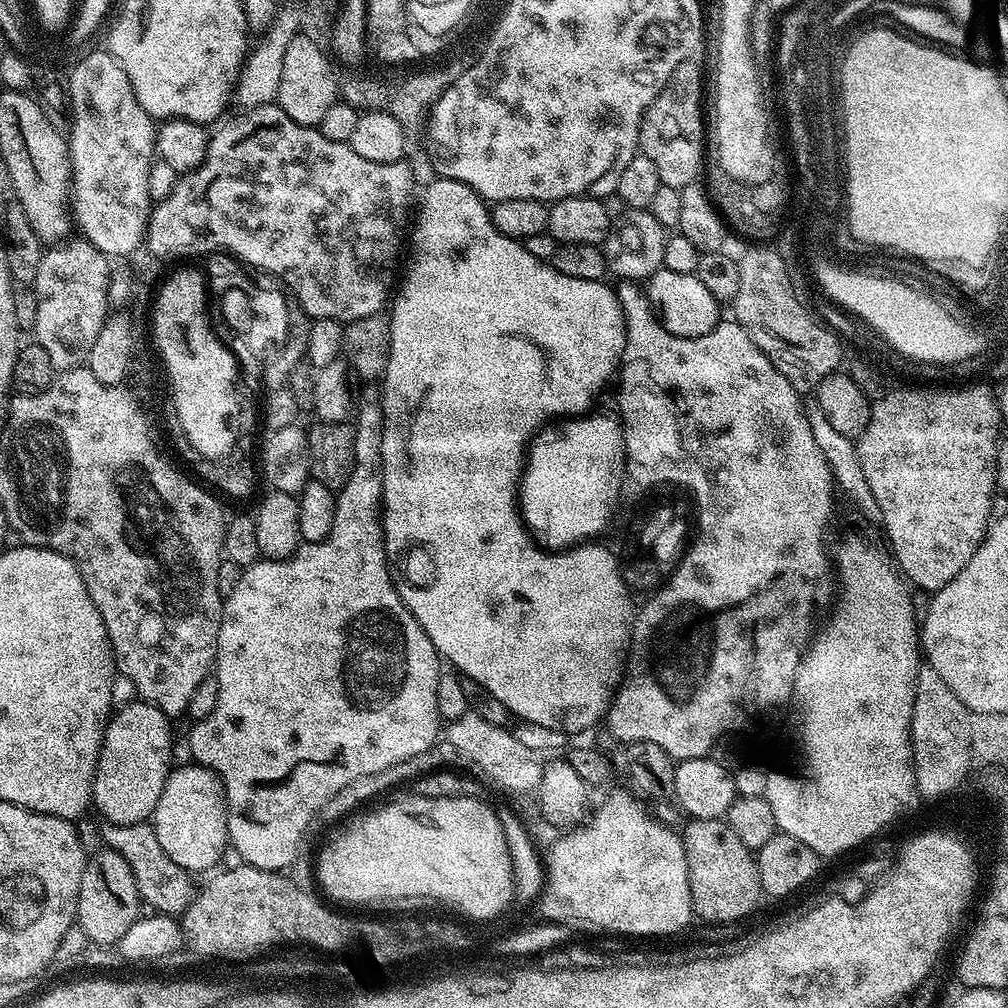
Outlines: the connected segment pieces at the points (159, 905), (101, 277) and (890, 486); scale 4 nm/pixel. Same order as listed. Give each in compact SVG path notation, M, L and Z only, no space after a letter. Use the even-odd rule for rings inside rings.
M151 823L142 824L100 824L100 834L107 847L113 848L126 862L130 862L130 870L134 870L134 882L138 882L140 899L149 909L157 913L179 917L187 910L198 895L198 887L193 873L187 868L178 866L174 858L170 858L162 850L162 842L158 842L158 834Z
M83 238L77 240L76 242L68 240L49 247L41 255L40 265L36 267L35 289L38 314L36 315L34 340L42 346L42 350L46 350L46 354L50 354L50 362L54 362L57 370L78 368L87 361L90 346L94 346L105 320L110 315L108 287L114 279L114 272L108 265L111 264L109 257L99 252L90 241Z
M976 384L973 388L896 388L893 392L885 391L872 404L870 422L859 440L855 441L862 474L870 486L870 494L876 503L875 511L880 512L881 518L884 519L884 532L888 535L889 542L892 543L890 552L894 557L894 563L909 585L915 586L917 584L918 587L925 588L928 594L935 594L940 588L950 583L970 562L970 558L974 557L975 551L983 542L984 535L994 516L994 513L992 514L992 495L997 495L998 492L996 451L1002 442L1002 436L1000 436L1002 417L997 397L992 395L991 387L981 384Z

